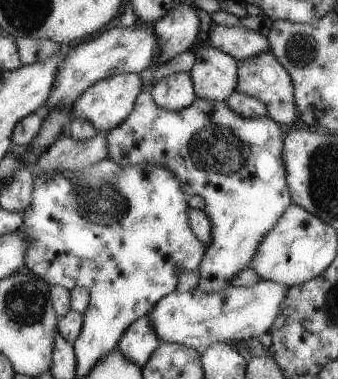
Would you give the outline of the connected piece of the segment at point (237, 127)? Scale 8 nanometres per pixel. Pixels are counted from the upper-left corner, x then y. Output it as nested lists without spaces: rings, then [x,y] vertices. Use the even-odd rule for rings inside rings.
[[[141,90],[128,116],[106,133],[106,158],[118,166],[164,166],[176,176],[180,190],[185,195],[198,194],[202,197],[203,211],[210,221],[211,238],[198,264],[196,289],[200,292],[220,292],[230,286],[230,280],[236,276],[236,272],[240,272],[252,260],[264,234],[276,224],[280,214],[291,203],[281,155],[283,136],[280,125],[270,117],[236,116],[225,100],[212,102],[195,98],[186,108],[168,112],[152,102],[149,90]]]

